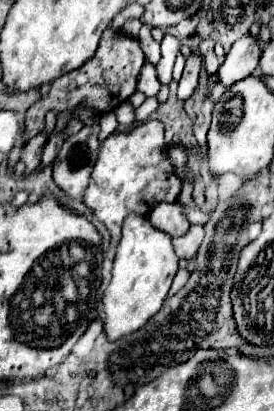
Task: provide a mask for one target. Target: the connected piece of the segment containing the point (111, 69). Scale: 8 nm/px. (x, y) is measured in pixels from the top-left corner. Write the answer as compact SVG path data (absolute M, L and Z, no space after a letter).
M108 28L104 32L102 40L100 40L100 46L98 46L94 58L90 58L78 70L72 70L70 74L64 74L64 76L56 78L52 82L50 90L38 102L34 102L34 106L28 108L28 112L26 112L26 130L24 130L26 140L36 136L44 128L44 116L46 116L48 110L62 112L62 110L72 110L80 104L88 104L96 112L102 114L102 112L118 108L122 102L126 102L134 94L138 72L140 72L142 64L144 64L144 52L142 52L138 40Z

